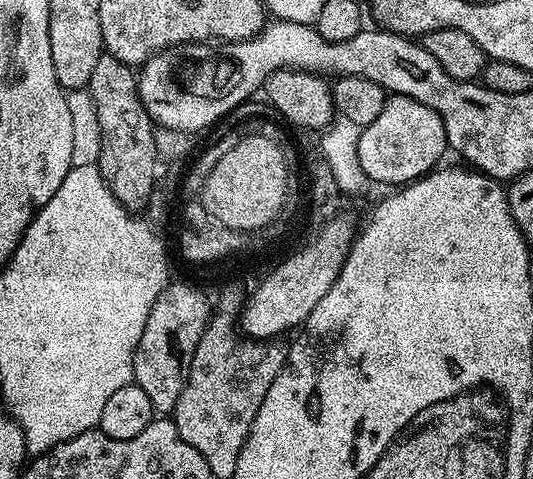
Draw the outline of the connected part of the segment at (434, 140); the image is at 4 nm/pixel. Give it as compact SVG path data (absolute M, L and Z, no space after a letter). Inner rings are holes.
M391 94L384 104L384 112L372 120L372 124L362 127L358 155L360 168L364 168L371 183L379 182L386 188L401 188L407 182L415 182L430 173L443 161L442 153L447 153L444 120L408 96Z

